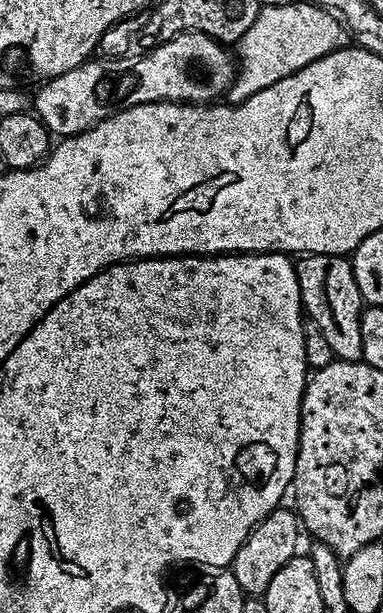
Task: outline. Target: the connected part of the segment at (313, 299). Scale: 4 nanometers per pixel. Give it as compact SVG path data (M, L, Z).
M306 253L295 262L300 288L300 302L304 305L307 320L318 323L318 331L327 340L333 358L337 361L359 361L364 356L362 351L362 323L360 315L365 308L358 283L354 280L352 262L347 256L326 255L325 253Z

